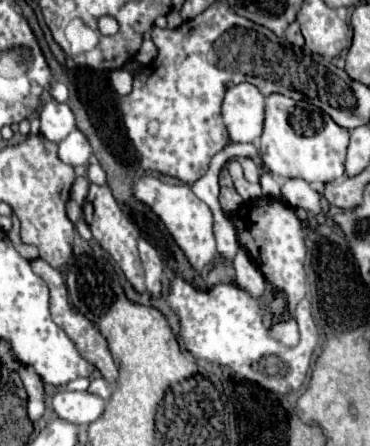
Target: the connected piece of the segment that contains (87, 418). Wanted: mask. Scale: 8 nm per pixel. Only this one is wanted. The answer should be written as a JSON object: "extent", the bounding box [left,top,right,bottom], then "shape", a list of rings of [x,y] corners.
{"extent":[54,390,104,426],"shape":[[[60,390],[54,396],[54,410],[60,418],[80,424],[80,426],[88,426],[90,422],[94,422],[96,418],[102,416],[104,412],[104,400],[96,394],[90,394],[88,390],[82,392],[68,392],[68,390]]]}

